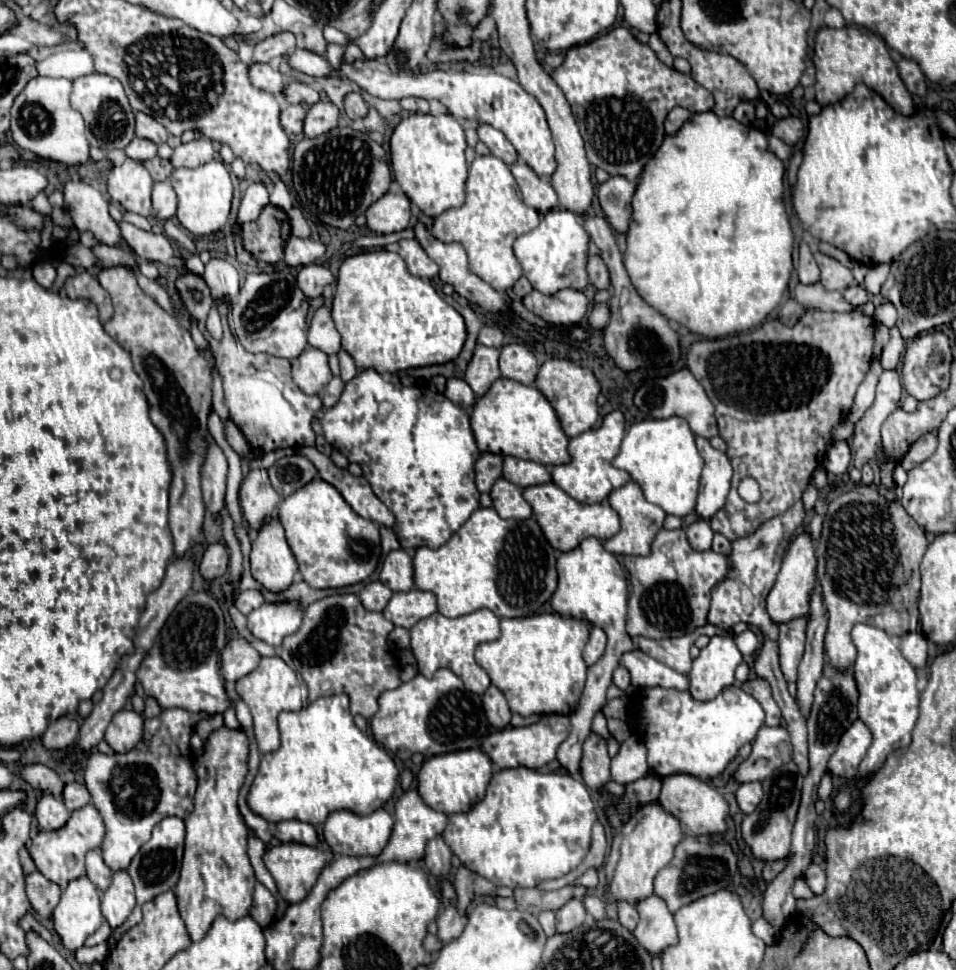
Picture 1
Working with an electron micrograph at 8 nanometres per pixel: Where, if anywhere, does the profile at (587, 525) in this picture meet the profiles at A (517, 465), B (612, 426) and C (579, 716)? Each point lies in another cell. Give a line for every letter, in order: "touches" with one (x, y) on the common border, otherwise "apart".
A: touches (537, 483)
B: touches (573, 497)
C: touches (579, 543)

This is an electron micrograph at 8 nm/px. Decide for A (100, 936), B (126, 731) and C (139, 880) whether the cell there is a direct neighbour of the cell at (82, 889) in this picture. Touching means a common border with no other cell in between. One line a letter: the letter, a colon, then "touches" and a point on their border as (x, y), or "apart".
A: touches (93, 932)
B: apart
C: apart

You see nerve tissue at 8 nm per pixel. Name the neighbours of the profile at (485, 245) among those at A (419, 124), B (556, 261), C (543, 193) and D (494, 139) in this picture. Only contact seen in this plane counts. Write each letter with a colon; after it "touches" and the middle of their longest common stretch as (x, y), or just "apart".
A: touches (464, 196)
B: touches (515, 240)
C: touches (520, 193)
D: touches (499, 159)

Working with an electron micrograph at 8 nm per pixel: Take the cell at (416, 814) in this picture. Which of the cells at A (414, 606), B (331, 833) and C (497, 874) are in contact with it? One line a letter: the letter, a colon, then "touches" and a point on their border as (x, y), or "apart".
A: apart
B: touches (384, 847)
C: touches (445, 824)

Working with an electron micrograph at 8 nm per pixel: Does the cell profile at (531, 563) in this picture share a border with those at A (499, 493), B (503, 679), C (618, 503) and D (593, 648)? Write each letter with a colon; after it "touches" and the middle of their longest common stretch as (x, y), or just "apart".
A: touches (510, 517)
B: touches (520, 616)
C: apart
D: apart

